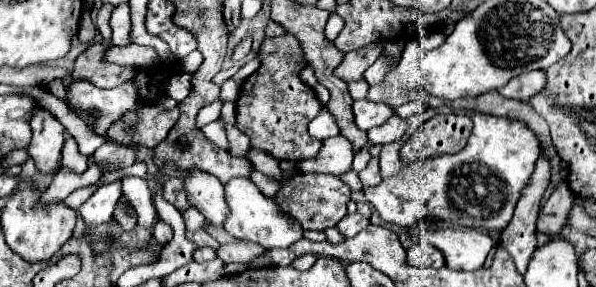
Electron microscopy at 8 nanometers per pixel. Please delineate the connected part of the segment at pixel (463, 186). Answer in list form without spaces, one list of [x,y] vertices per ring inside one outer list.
[[[463,111],[473,120],[473,132],[467,146],[459,154],[437,156],[425,162],[403,166],[399,162],[399,148],[425,122],[423,116],[407,119],[405,136],[399,142],[385,144],[379,154],[379,168],[383,182],[365,186],[363,196],[375,206],[385,222],[399,226],[413,226],[421,220],[439,218],[455,228],[475,230],[505,230],[513,218],[515,204],[521,190],[529,184],[533,166],[540,155],[540,143],[535,132],[515,118],[499,118],[491,114]]]

